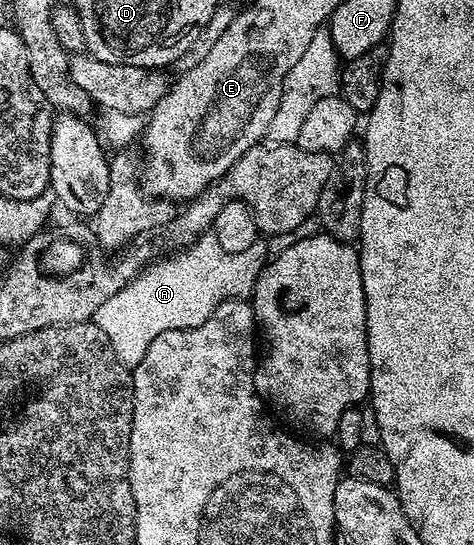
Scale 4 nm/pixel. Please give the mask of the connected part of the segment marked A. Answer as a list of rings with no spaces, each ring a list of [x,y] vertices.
[[[213,232],[201,234],[182,248],[187,250],[182,250],[171,258],[162,258],[159,262],[151,261],[141,274],[137,274],[127,286],[120,288],[116,296],[100,304],[92,321],[100,328],[100,332],[104,332],[104,336],[108,336],[110,347],[116,352],[118,359],[128,368],[136,367],[140,364],[140,360],[144,360],[144,352],[148,352],[148,344],[152,344],[156,336],[164,332],[187,330],[204,324],[204,320],[208,320],[214,309],[224,301],[249,299],[254,293],[256,280],[268,261],[264,242],[256,241],[252,244],[252,248],[247,248],[245,252],[233,254],[224,252],[224,248],[220,248],[220,240],[216,240]]]

